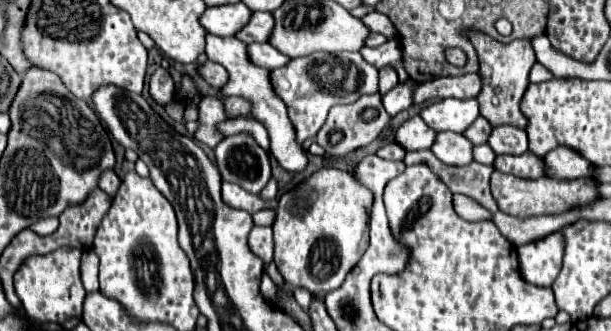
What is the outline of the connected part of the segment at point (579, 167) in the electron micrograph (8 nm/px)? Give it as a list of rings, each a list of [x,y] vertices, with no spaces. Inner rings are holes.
[[[557,146],[545,156],[545,162],[549,164],[549,176],[565,180],[591,176],[595,169],[587,158],[569,146]]]

